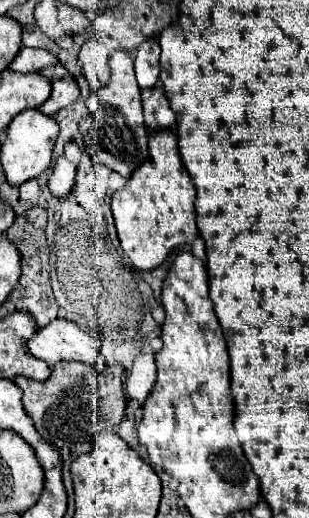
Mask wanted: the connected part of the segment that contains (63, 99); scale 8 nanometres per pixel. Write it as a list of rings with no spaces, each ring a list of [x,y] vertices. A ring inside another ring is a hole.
[[[53,65],[53,67],[47,67],[41,71],[49,81],[51,81],[51,97],[39,107],[41,113],[45,115],[55,115],[59,109],[63,107],[69,107],[77,101],[79,97],[79,87],[77,87],[77,81],[75,77],[63,67],[63,65]]]

